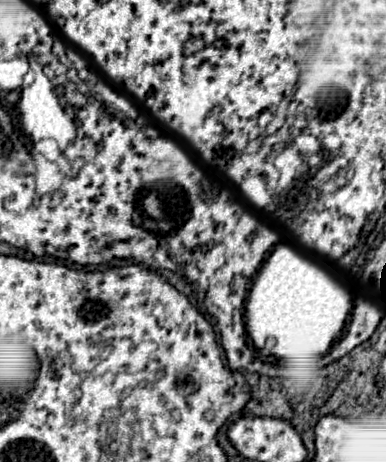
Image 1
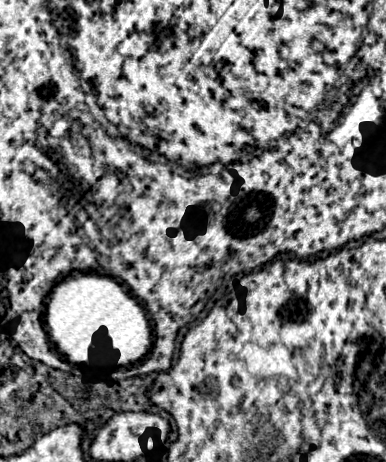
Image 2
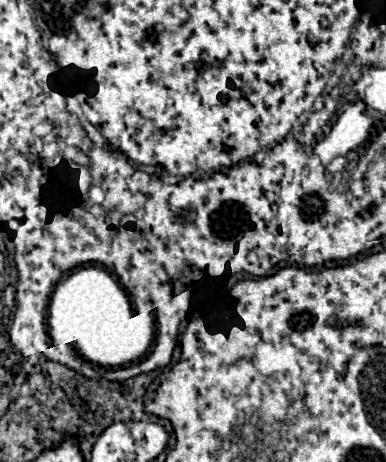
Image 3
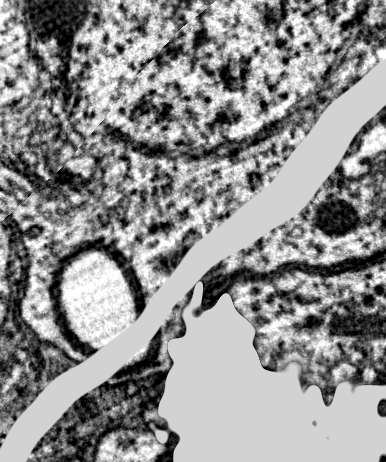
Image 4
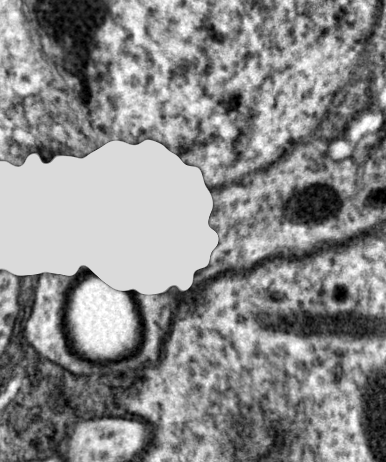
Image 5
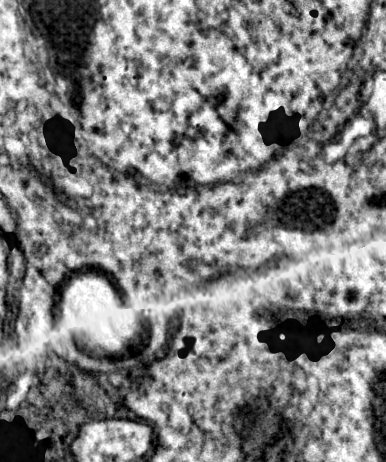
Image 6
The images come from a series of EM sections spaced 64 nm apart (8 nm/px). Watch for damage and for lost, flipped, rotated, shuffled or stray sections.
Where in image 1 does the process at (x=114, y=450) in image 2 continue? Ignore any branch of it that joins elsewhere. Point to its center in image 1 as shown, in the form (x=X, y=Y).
(x=269, y=440)

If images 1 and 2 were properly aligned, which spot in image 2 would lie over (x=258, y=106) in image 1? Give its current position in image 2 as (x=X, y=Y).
(x=120, y=92)

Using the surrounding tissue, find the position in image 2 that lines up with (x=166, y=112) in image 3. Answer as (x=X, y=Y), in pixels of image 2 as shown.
(x=178, y=110)

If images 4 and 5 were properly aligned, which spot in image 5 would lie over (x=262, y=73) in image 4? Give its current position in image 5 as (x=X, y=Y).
(x=272, y=100)

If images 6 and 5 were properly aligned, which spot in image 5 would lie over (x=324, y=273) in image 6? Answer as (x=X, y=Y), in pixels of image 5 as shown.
(x=311, y=273)

